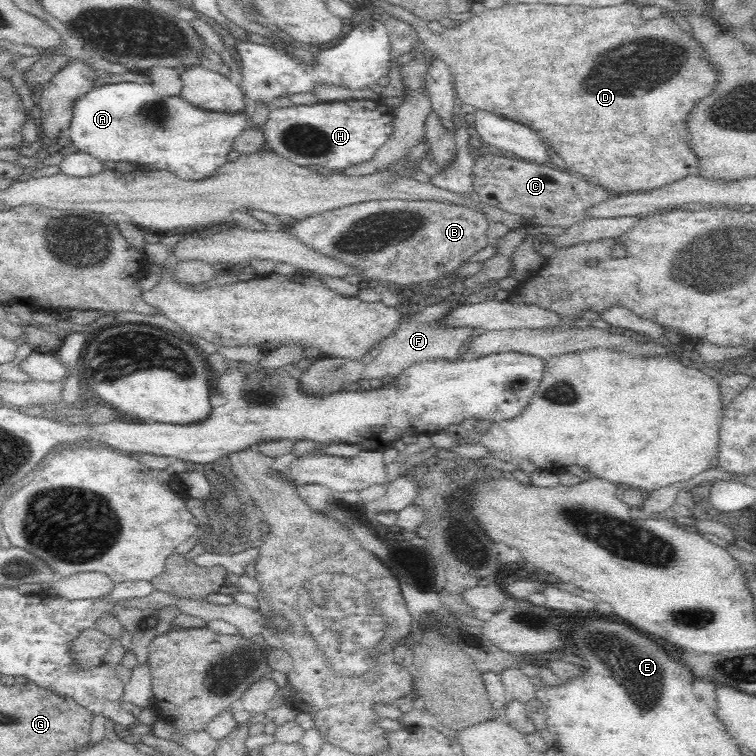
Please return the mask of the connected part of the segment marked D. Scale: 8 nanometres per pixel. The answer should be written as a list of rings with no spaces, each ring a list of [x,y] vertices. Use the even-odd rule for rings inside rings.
[[[509,1],[506,6],[502,6],[502,8],[496,9],[485,9],[479,15],[471,15],[470,20],[463,21],[462,24],[453,27],[446,23],[443,32],[441,34],[434,34],[430,31],[428,32],[428,36],[422,36],[423,46],[427,48],[429,55],[434,55],[440,60],[444,61],[448,67],[450,67],[453,87],[455,90],[455,96],[459,98],[461,105],[464,106],[473,106],[478,109],[480,113],[486,113],[488,115],[500,115],[510,120],[525,124],[530,128],[536,131],[536,134],[542,139],[546,141],[550,141],[552,145],[554,145],[554,152],[560,154],[560,156],[566,162],[566,168],[572,172],[578,172],[578,174],[582,174],[582,176],[588,176],[588,178],[594,178],[594,180],[598,180],[599,185],[604,187],[604,189],[611,191],[614,194],[628,194],[635,193],[636,191],[647,191],[650,189],[657,189],[661,186],[676,182],[680,180],[683,176],[686,175],[698,175],[698,159],[695,157],[695,154],[687,147],[687,136],[686,136],[686,128],[684,128],[684,124],[682,124],[682,118],[686,118],[686,112],[694,106],[694,102],[698,102],[698,98],[704,98],[706,94],[712,90],[712,86],[716,84],[717,81],[717,72],[715,68],[712,68],[709,65],[709,62],[703,56],[703,48],[699,46],[699,44],[693,38],[692,31],[682,31],[672,20],[668,20],[668,16],[660,16],[657,18],[653,18],[650,20],[642,19],[640,16],[640,7],[637,7],[632,2],[622,3],[616,6],[606,6],[606,7],[587,7],[587,6],[554,6],[549,4],[514,4],[514,2]]]

